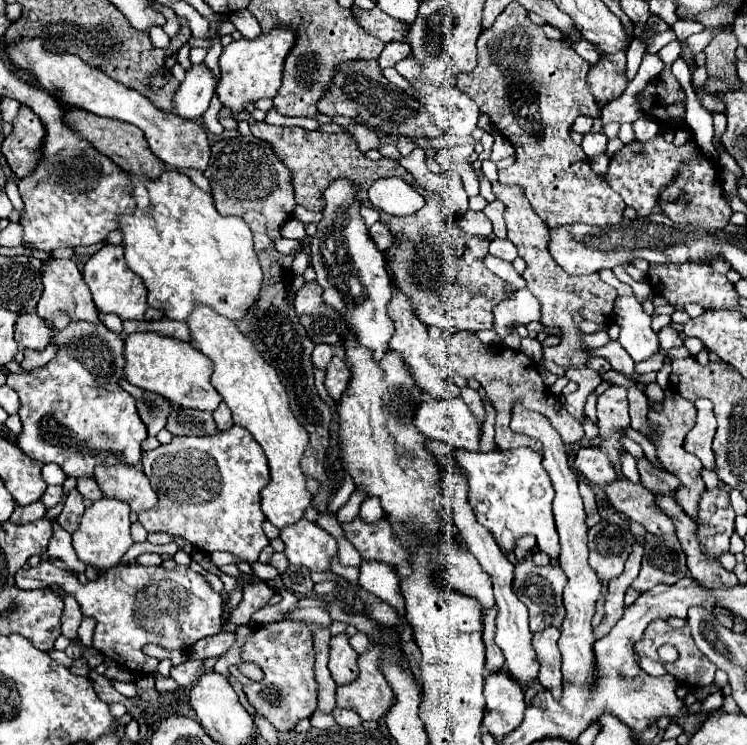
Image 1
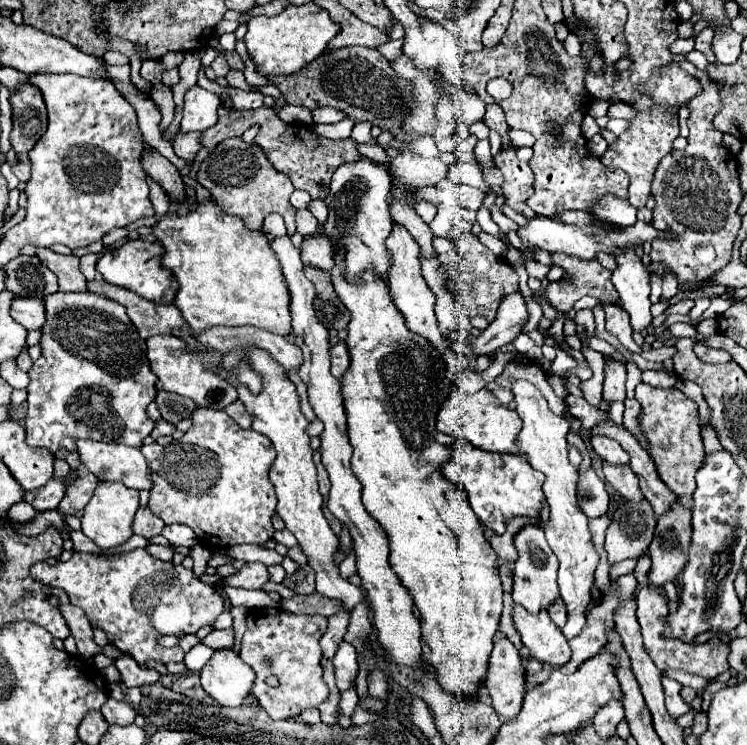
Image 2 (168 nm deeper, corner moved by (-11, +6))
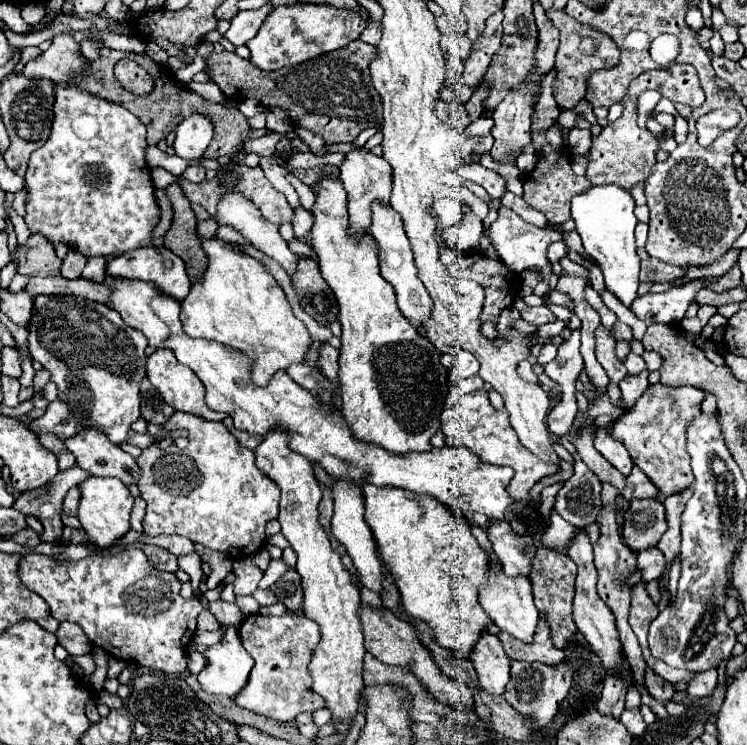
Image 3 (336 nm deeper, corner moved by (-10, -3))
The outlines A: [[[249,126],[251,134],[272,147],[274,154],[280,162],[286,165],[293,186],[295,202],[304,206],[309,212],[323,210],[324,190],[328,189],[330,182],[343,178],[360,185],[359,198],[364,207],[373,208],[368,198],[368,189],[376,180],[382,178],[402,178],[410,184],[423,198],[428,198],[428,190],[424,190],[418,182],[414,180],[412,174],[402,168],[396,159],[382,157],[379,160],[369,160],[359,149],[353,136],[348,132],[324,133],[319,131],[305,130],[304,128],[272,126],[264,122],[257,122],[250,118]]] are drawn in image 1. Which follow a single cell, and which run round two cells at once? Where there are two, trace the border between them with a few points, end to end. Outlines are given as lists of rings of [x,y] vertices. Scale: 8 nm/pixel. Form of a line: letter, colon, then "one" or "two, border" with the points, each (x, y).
A: one

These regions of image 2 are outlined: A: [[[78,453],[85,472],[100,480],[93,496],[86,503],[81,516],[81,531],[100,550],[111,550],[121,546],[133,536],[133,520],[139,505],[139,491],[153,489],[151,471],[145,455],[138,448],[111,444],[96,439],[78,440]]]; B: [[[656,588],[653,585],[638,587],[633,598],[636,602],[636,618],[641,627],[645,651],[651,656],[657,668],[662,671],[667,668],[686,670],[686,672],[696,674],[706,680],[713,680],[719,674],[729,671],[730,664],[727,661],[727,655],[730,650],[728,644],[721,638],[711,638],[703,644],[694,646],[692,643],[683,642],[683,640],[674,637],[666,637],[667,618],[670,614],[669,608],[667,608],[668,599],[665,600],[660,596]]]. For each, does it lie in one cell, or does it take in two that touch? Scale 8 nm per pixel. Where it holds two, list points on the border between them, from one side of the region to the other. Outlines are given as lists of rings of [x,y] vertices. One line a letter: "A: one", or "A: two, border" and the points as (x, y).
A: two, border (100, 481), (124, 483), (138, 491)
B: one

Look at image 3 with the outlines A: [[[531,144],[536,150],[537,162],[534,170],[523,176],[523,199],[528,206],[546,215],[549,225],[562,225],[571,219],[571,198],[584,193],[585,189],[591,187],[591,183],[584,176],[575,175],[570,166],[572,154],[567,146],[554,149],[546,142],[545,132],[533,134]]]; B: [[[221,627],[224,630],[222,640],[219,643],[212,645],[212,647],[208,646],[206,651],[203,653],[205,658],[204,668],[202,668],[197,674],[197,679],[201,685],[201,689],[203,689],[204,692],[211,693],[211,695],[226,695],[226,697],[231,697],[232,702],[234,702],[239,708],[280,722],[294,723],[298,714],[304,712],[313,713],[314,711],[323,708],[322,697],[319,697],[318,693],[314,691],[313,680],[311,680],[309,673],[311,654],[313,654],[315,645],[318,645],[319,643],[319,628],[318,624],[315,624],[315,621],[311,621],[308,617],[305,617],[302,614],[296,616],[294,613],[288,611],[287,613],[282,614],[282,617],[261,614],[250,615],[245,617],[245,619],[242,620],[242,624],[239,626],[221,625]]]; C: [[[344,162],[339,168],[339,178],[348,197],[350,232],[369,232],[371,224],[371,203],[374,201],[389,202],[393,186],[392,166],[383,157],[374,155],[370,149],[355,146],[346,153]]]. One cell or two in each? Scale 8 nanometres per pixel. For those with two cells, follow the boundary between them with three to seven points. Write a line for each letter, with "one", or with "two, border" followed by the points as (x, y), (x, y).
A: one
B: two, border (239, 626), (241, 644), (250, 654), (254, 664), (245, 685), (233, 698)
C: one

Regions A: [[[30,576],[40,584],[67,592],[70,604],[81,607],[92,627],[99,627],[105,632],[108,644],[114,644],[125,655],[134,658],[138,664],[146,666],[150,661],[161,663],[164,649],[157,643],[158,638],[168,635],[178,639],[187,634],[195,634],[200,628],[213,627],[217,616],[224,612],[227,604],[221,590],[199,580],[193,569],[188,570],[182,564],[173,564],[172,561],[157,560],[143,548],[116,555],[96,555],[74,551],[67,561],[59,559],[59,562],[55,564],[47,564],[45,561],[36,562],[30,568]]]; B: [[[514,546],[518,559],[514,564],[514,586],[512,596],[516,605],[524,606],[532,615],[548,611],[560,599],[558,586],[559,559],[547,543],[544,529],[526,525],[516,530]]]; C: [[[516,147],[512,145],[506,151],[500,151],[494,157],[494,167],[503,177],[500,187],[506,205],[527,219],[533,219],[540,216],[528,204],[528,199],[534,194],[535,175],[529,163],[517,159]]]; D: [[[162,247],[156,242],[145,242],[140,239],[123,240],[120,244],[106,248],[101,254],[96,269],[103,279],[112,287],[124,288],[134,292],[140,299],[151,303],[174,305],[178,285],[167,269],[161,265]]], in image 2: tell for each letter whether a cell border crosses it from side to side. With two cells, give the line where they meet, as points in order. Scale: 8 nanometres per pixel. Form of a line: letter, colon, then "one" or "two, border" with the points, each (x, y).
A: one
B: one
C: one
D: one

